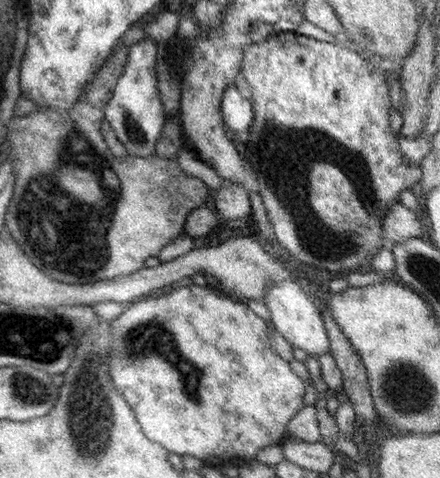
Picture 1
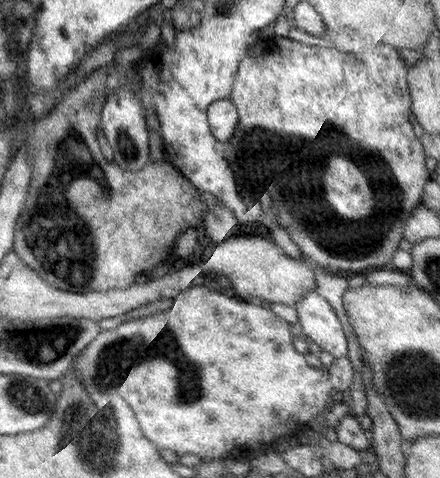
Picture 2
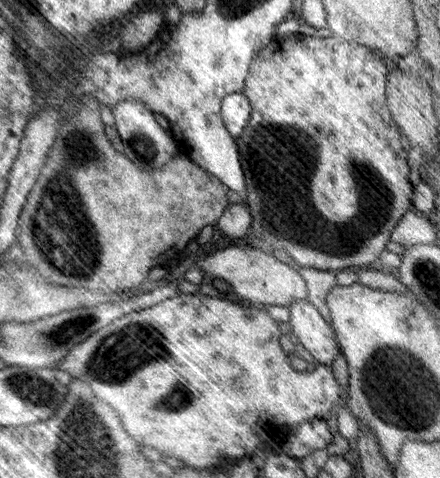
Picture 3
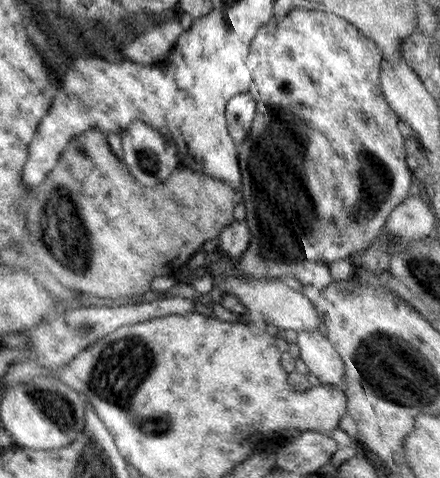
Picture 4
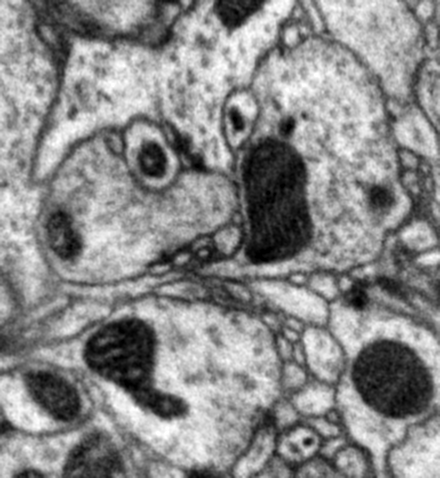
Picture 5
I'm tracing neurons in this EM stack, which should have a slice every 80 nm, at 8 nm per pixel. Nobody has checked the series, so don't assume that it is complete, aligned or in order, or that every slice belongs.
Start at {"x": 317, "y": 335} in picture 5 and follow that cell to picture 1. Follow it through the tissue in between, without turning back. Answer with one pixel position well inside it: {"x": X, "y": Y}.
{"x": 295, "y": 318}

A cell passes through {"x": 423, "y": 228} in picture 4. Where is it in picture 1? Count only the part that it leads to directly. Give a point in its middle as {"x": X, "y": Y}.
{"x": 401, "y": 224}

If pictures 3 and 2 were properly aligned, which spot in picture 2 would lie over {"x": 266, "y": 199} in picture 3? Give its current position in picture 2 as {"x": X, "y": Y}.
{"x": 279, "y": 191}

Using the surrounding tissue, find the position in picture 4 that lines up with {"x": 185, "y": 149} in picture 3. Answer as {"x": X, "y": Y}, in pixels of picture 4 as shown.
{"x": 185, "y": 157}

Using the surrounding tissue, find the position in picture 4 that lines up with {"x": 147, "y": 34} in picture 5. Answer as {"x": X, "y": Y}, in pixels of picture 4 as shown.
{"x": 149, "y": 55}

